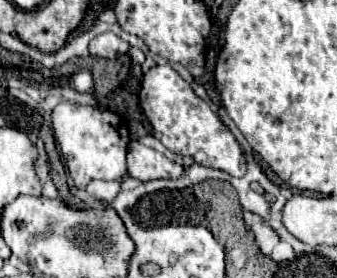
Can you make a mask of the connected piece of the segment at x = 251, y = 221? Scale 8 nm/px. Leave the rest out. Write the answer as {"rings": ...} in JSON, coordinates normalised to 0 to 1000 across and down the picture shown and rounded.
{"rings":[[[721,752],[721,781],[724,795],[736,802],[736,817],[754,831],[760,874],[766,874],[772,903],[777,903],[783,917],[801,917],[807,896],[813,896],[813,881],[831,867],[825,845],[819,845],[819,838],[777,795],[777,784],[754,763]]]}

